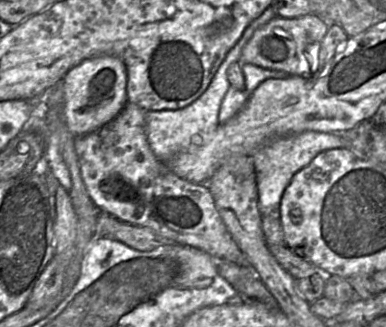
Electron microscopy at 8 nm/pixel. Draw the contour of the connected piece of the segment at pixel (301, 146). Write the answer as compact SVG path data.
M306 131L275 137L257 149L253 154L253 162L262 215L277 215L282 195L293 176L318 154L335 148L349 148L349 142L334 133Z

